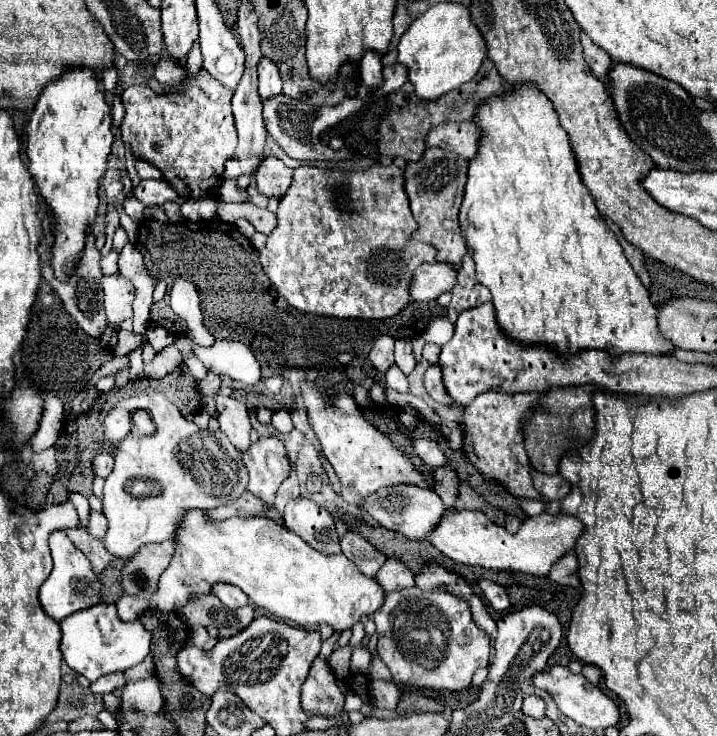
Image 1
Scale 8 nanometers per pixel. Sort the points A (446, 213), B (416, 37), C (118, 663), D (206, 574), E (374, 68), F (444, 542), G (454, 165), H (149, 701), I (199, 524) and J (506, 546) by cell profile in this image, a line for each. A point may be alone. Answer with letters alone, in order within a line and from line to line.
A G
B
C
D I
E
F J
H

